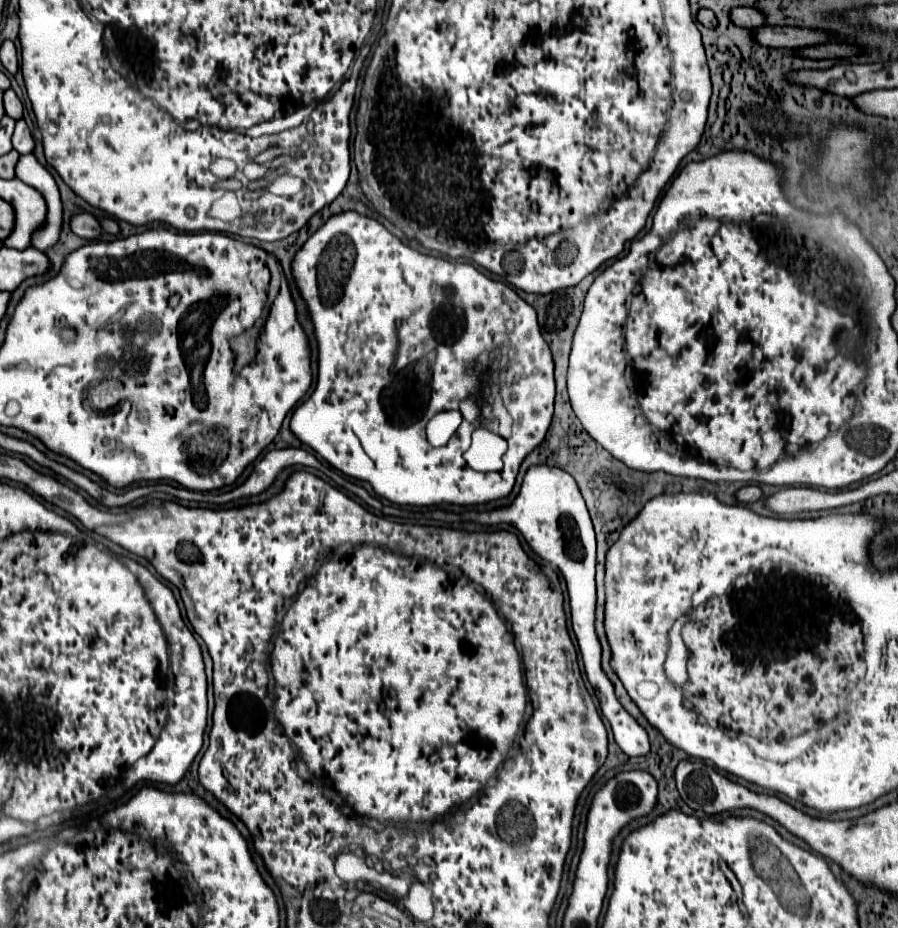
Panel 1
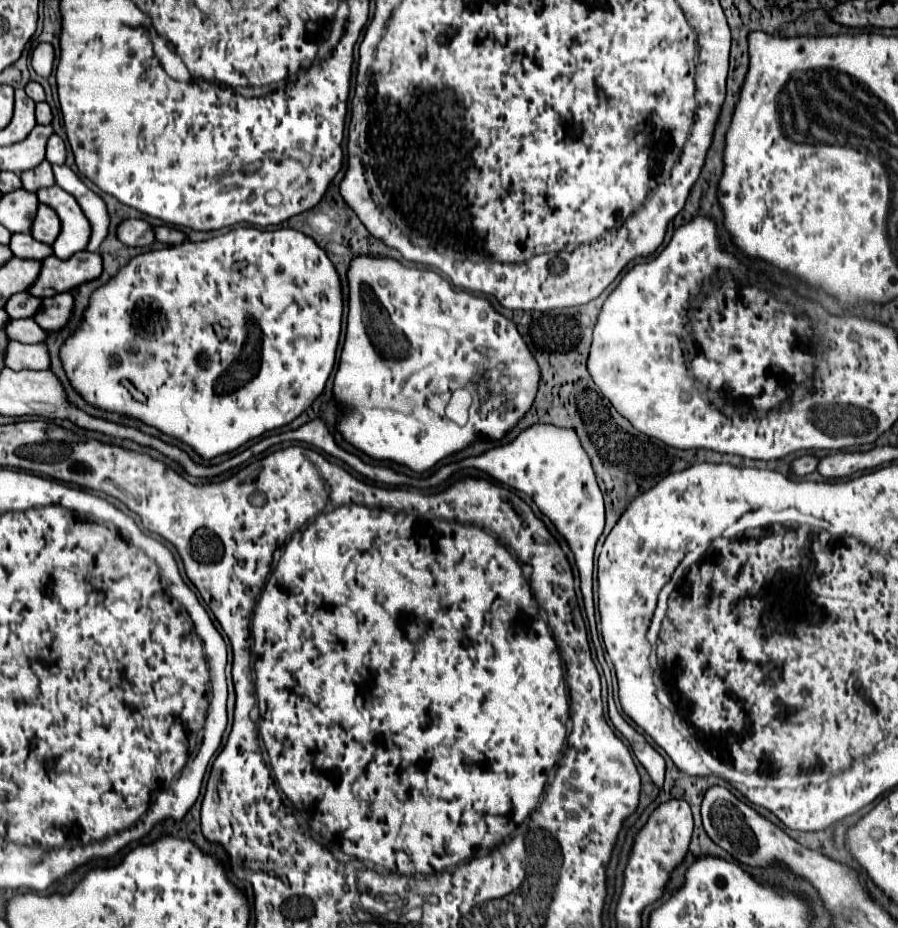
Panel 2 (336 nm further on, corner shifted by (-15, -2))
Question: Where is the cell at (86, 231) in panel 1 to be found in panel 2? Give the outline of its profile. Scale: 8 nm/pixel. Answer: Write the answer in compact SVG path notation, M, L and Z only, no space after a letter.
M143 219L121 221L121 225L117 227L117 237L123 245L129 245L129 247L143 247L143 245L151 245L155 241L151 225Z

